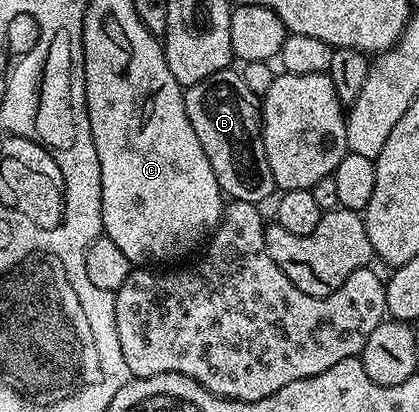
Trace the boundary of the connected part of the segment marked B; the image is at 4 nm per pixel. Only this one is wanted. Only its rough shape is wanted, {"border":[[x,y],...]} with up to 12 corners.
{"border":[[227,67],[187,85],[190,126],[221,192],[277,191],[262,104]]}

